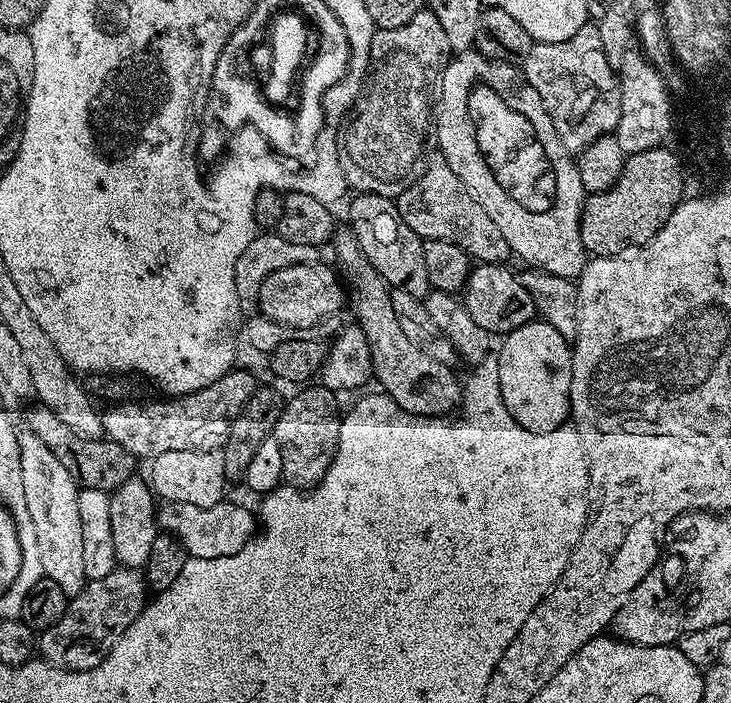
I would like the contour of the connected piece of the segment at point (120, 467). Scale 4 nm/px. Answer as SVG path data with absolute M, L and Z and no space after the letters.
M39 402L33 403L32 406L33 408L28 412L27 429L42 442L46 442L46 446L50 446L54 458L58 458L58 462L62 462L62 466L70 470L70 474L80 488L93 488L111 494L118 486L122 486L122 482L133 479L135 472L132 471L135 470L136 464L138 465L137 457L122 450L118 442L107 438L98 440L82 438L74 434L74 430L70 430L70 426L66 426L66 422L62 422L62 418L54 414L54 410Z

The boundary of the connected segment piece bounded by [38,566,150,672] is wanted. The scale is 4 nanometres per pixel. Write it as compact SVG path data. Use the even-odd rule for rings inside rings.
M117 566L110 574L89 580L79 594L69 599L55 626L39 633L39 655L56 668L67 668L70 672L98 666L110 654L117 638L138 618L149 596L150 589L139 568Z

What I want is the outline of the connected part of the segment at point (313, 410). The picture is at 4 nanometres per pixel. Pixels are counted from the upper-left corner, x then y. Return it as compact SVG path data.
M304 386L293 400L284 405L276 423L275 437L282 446L283 483L289 488L307 490L316 487L332 465L336 447L340 441L342 408L336 405L337 393L333 389Z

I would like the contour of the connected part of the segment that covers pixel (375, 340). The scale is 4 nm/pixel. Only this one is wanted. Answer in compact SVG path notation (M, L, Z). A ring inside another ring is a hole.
M337 231L334 236L335 244L336 256L341 264L339 267L344 267L348 272L356 272L346 280L350 289L350 308L352 304L356 311L355 323L360 325L368 339L372 355L372 375L375 383L384 387L381 388L383 395L389 396L403 412L415 416L447 417L455 413L462 399L462 384L459 379L456 381L453 369L449 365L434 362L430 354L422 354L422 350L418 350L418 346L414 346L414 342L406 338L398 317L394 315L389 285L385 284L382 277L365 260L351 231Z

